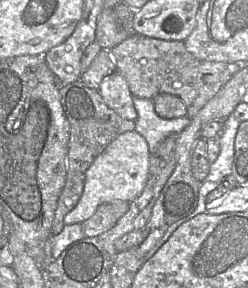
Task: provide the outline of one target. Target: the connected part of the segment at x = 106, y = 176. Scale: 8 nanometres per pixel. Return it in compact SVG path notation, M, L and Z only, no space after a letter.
M133 130L117 136L86 171L82 196L75 208L64 217L64 224L81 224L103 203L118 200L130 203L137 198L148 180L149 160L148 144L142 135Z

